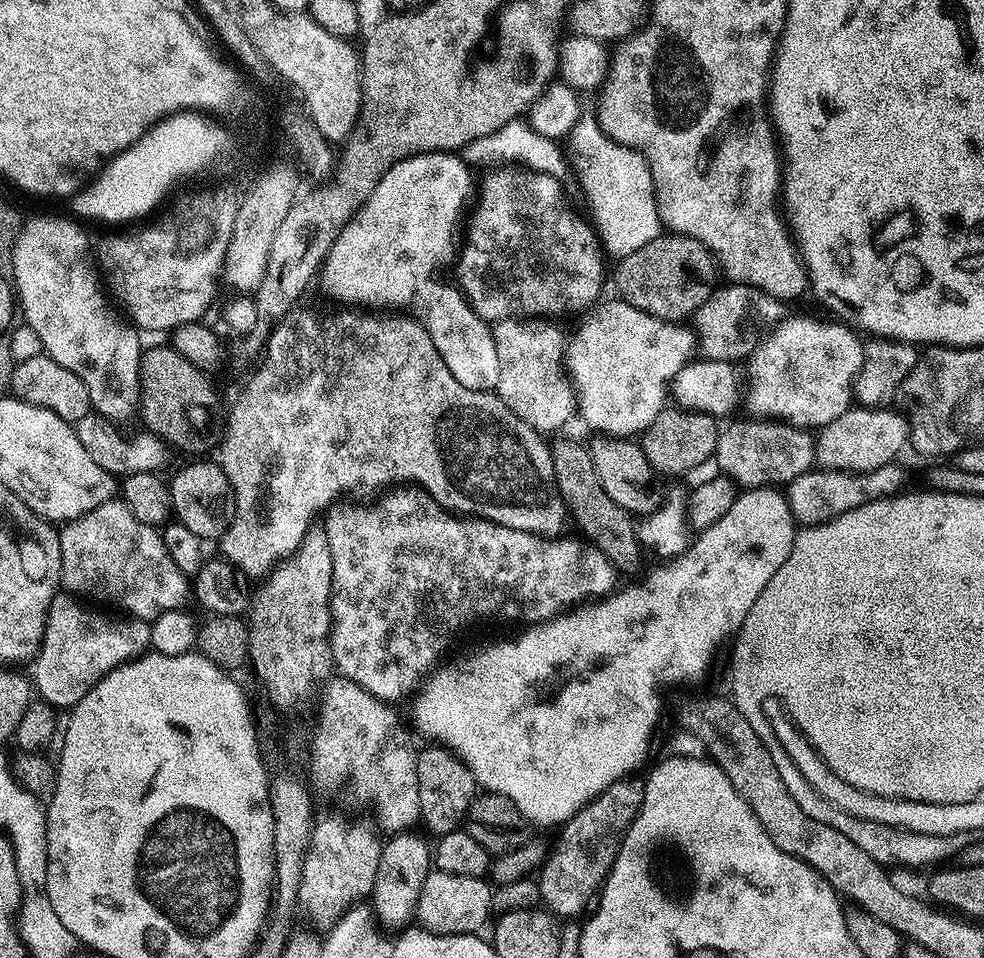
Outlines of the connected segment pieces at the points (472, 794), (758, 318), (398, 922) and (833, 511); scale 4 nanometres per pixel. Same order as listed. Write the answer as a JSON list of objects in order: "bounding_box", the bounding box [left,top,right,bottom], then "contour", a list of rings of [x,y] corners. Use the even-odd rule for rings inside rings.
[{"bounding_box":[416,746,478,838],"contour":[[[424,746],[428,748],[420,748],[417,758],[416,758],[416,769],[418,770],[418,806],[420,807],[420,818],[419,823],[421,825],[425,824],[426,827],[429,828],[430,831],[433,832],[433,837],[439,838],[441,836],[445,836],[446,834],[450,834],[451,832],[457,831],[465,823],[468,807],[472,804],[472,801],[476,799],[478,795],[478,785],[476,780],[472,776],[472,772],[469,771],[465,764],[461,763],[459,757],[456,756],[455,753],[448,751],[446,748],[442,746]]]},{"bounding_box":[694,282,785,362],"contour":[[[728,282],[723,286],[717,287],[712,297],[702,302],[697,310],[694,317],[694,340],[698,345],[699,355],[705,360],[740,362],[756,348],[761,329],[780,323],[785,315],[785,305],[770,298],[770,294],[745,284]]]},{"bounding_box":[370,834,433,930],"contour":[[[396,834],[383,841],[380,850],[380,865],[376,881],[372,887],[370,907],[375,919],[388,928],[404,930],[413,923],[418,906],[418,898],[422,894],[422,882],[426,882],[429,872],[433,871],[433,849],[416,834]]]},{"bounding_box":[786,462,905,526],"contour":[[[893,462],[869,472],[813,470],[806,474],[798,474],[798,478],[794,478],[786,485],[792,517],[800,526],[825,524],[846,514],[846,510],[858,510],[858,506],[866,506],[886,496],[897,495],[905,487],[904,472],[898,465],[899,463]]]}]

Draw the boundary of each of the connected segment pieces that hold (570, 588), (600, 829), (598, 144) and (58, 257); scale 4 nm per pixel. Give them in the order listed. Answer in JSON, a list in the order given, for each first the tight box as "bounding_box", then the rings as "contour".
[{"bounding_box":[322,486,618,702],"contour":[[[396,486],[377,496],[380,497],[373,504],[337,502],[327,509],[322,523],[326,530],[326,538],[330,538],[330,558],[334,558],[332,597],[328,603],[332,611],[332,631],[328,634],[332,662],[339,675],[362,686],[379,700],[397,702],[396,700],[406,695],[407,692],[413,693],[421,681],[437,667],[436,659],[447,650],[448,643],[467,624],[472,624],[475,620],[484,620],[487,616],[496,616],[501,612],[508,620],[525,620],[523,623],[528,626],[541,624],[543,620],[551,620],[552,617],[561,615],[573,606],[579,606],[593,598],[603,598],[617,587],[618,571],[615,565],[602,550],[584,538],[571,540],[570,537],[564,536],[565,534],[557,535],[555,538],[541,536],[534,532],[523,532],[514,530],[510,526],[495,524],[492,520],[469,518],[442,507],[434,497],[429,496],[419,486]]]},{"bounding_box":[538,779,644,918],"contour":[[[622,779],[574,813],[559,829],[556,848],[554,844],[554,851],[538,872],[543,907],[553,916],[565,918],[589,911],[600,889],[604,887],[604,880],[608,877],[608,871],[620,849],[620,842],[624,839],[624,832],[634,822],[643,797],[644,786],[639,779]]]},{"bounding_box":[566,114,662,258],"contour":[[[581,114],[577,118],[576,124],[568,132],[566,143],[568,143],[568,146],[566,145],[566,160],[570,165],[571,175],[576,175],[576,180],[580,183],[581,190],[584,191],[584,200],[588,203],[589,213],[587,212],[587,215],[600,237],[603,251],[609,257],[619,258],[634,254],[634,250],[646,246],[646,242],[662,235],[652,175],[648,169],[648,163],[644,161],[644,157],[640,153],[632,148],[624,148],[611,140],[601,130],[595,115],[592,114],[588,114],[588,116]]]},{"bounding_box":[12,216,141,422],"contour":[[[36,216],[23,221],[12,247],[18,308],[23,323],[38,334],[47,356],[86,382],[93,409],[108,420],[121,422],[137,411],[140,402],[141,333],[108,305],[93,245],[88,245],[87,234],[72,220]]]}]

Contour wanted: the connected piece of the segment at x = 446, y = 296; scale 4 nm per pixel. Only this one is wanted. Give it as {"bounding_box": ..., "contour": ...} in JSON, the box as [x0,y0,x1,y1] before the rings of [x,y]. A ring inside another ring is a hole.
{"bounding_box":[402,272,501,392],"contour":[[[428,272],[424,280],[416,280],[416,284],[412,284],[412,296],[404,300],[402,310],[418,310],[416,318],[430,334],[450,374],[462,386],[479,392],[495,391],[501,378],[501,366],[498,363],[491,325],[481,319],[459,287],[449,284]]]}

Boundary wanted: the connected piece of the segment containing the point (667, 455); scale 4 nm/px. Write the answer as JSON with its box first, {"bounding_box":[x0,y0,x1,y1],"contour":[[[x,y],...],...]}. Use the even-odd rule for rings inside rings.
{"bounding_box":[639,406,720,478],"contour":[[[666,406],[650,422],[648,429],[639,437],[640,448],[645,452],[646,461],[653,473],[661,472],[664,476],[684,478],[687,472],[700,462],[716,454],[716,443],[720,437],[720,428],[715,416],[704,412],[689,412],[686,408]]]}

